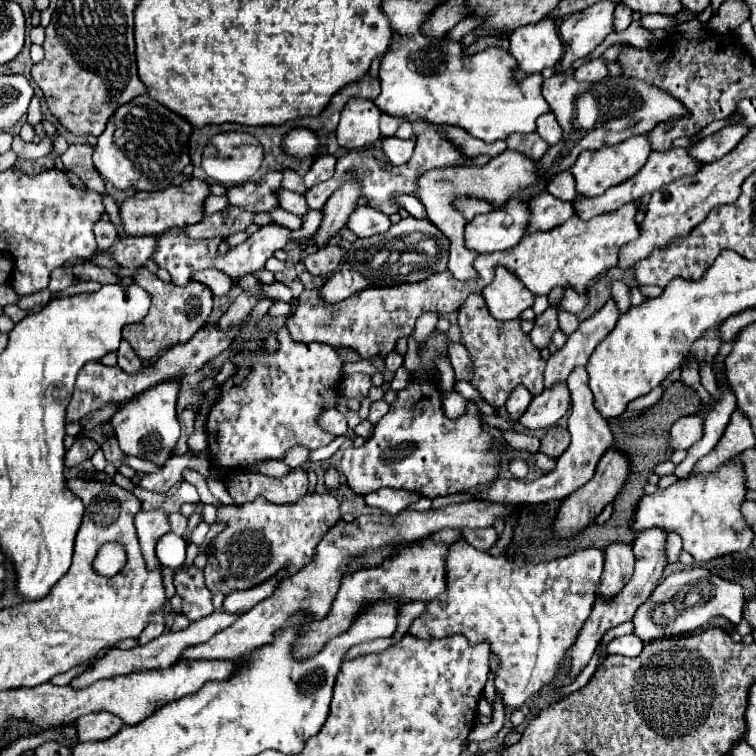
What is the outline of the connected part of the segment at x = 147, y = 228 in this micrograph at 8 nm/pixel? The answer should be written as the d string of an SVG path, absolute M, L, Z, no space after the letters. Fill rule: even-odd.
M191 178L187 184L183 184L183 190L179 186L167 186L159 192L137 192L135 196L127 198L121 204L121 222L129 236L147 236L147 234L159 234L171 228L183 228L191 226L203 220L203 202L211 194L209 184L205 180Z

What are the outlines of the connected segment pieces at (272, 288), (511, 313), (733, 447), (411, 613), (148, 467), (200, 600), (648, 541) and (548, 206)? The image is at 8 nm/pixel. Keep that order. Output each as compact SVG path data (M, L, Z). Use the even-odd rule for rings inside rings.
M273 282L273 284L261 284L261 296L265 298L273 298L273 300L283 300L283 302L291 302L293 294L291 290L283 284L283 282Z
M497 268L495 280L481 294L491 316L501 322L519 318L521 312L531 308L535 302L535 296L529 294L529 290L525 290L521 282L517 282L517 278L513 278L513 274L505 268Z
M735 408L719 444L705 458L701 458L701 462L697 462L695 472L713 472L725 460L753 446L755 446L755 434L749 426L749 418L745 418L745 414L739 408Z
M412 602L402 607L398 615L398 625L395 636L393 636L393 644L397 644L407 634L413 620L425 611L425 604L425 602Z
M125 456L125 458L123 458L123 464L127 464L135 471L145 474L155 473L163 468L161 466L157 466L157 464L149 462L149 460L143 460L135 456Z
M195 566L177 568L173 576L173 584L183 600L183 614L191 622L209 616L215 610L211 602L211 594L203 582L203 570Z
M649 528L639 532L635 544L633 544L633 552L635 552L635 574L631 578L631 582L625 586L625 590L621 590L621 594L617 594L617 598L613 598L613 602L595 602L595 608L589 616L589 620L585 622L585 626L581 628L581 634L577 636L577 642L573 644L573 650L569 650L569 660L571 660L571 670L569 674L573 678L577 678L581 674L581 670L589 664L593 652L597 650L603 634L609 628L619 626L621 622L627 622L633 618L635 610L649 598L649 594L653 592L655 584L661 580L665 568L667 568L667 558L663 556L663 548L665 548L665 530L657 530L657 528Z
M543 192L529 202L529 212L531 212L531 218L527 224L527 234L539 232L539 230L545 232L569 220L573 216L573 204L561 202L559 198L553 198L549 192Z

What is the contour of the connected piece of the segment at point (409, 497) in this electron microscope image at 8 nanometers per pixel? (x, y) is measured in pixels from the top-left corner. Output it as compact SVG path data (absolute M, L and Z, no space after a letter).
M391 488L375 490L373 494L367 494L367 498L365 498L365 502L369 506L381 508L387 514L397 514L397 510L403 510L417 500L419 500L417 494L407 494L405 490L391 490Z

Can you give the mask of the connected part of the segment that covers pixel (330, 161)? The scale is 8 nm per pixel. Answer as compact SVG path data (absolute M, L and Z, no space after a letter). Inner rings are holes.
M331 154L319 156L319 158L313 162L311 170L305 174L305 184L307 184L307 188L317 186L317 184L333 178L333 172L335 172L335 156L331 156Z

